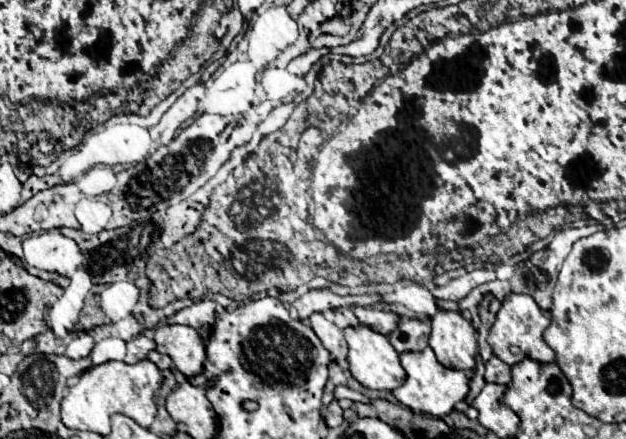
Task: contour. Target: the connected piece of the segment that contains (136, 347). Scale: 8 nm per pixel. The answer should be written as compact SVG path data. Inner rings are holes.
M139 334L139 336L135 336L133 340L127 342L127 356L125 356L125 362L127 362L127 364L137 364L139 360L145 360L151 350L155 350L153 340L151 340L149 336Z

